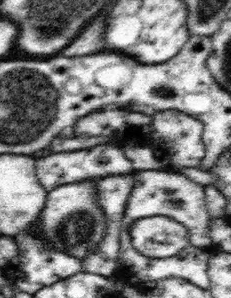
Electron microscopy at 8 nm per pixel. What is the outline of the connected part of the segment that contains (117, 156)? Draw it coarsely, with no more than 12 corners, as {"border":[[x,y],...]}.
{"border":[[99,144],[36,159],[47,192],[87,178],[129,174],[118,147]]}

